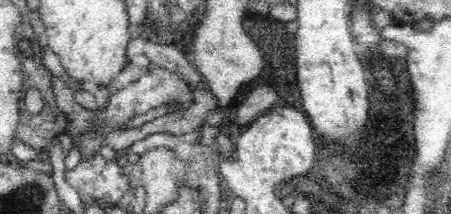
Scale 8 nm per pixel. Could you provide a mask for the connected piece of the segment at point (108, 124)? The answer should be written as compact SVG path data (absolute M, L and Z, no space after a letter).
M160 68L149 72L144 75L139 81L130 83L129 85L117 90L116 93L110 94L107 101L103 105L98 105L95 109L87 109L81 107L76 102L73 87L69 86L66 81L63 81L60 77L50 73L51 75L51 88L53 88L53 99L57 104L57 107L63 116L65 116L65 133L72 142L72 147L75 146L78 149L81 163L91 163L91 160L99 155L101 146L105 146L105 136L110 131L118 130L125 124L133 120L137 115L143 115L147 113L149 109L155 109L155 107L169 107L169 103L181 103L183 107L179 105L171 105L171 107L177 107L177 112L186 109L191 105L191 93L185 84L185 80L172 70Z

